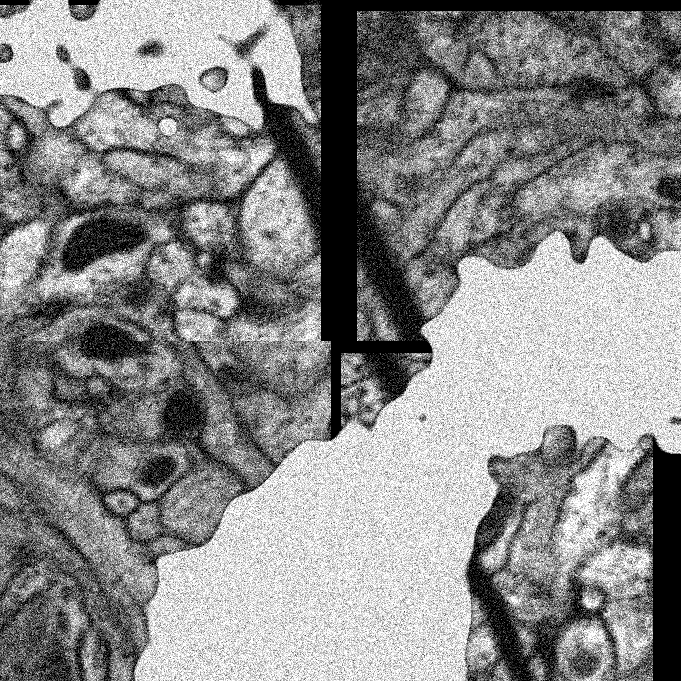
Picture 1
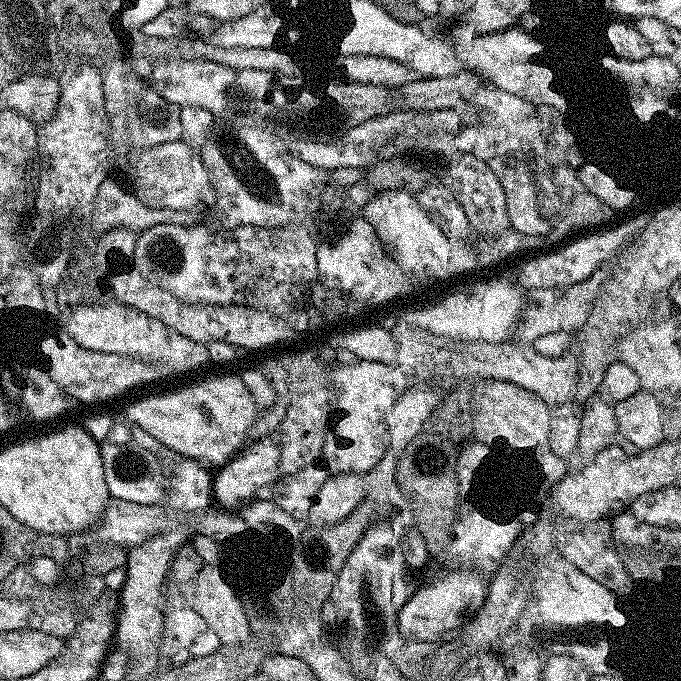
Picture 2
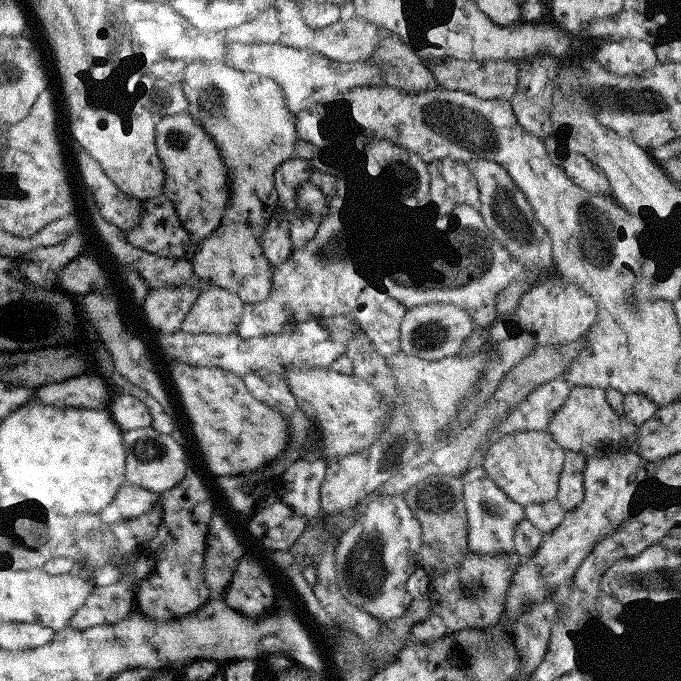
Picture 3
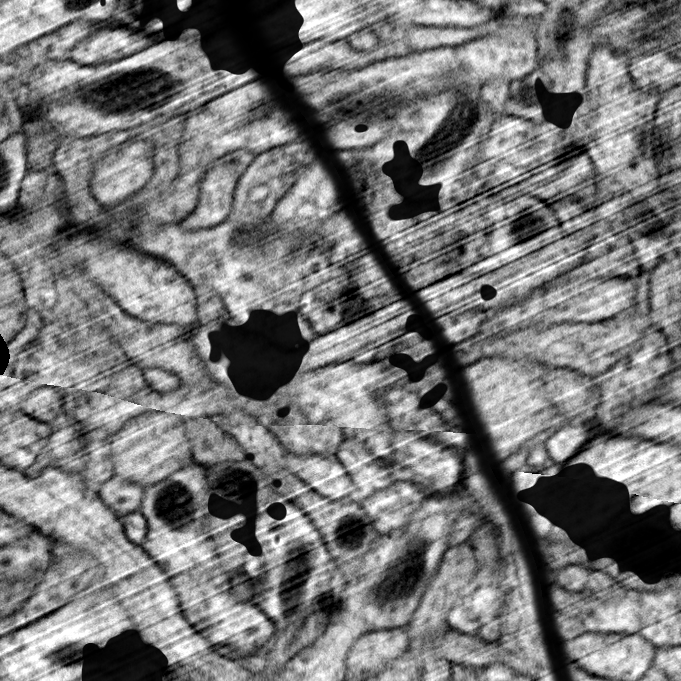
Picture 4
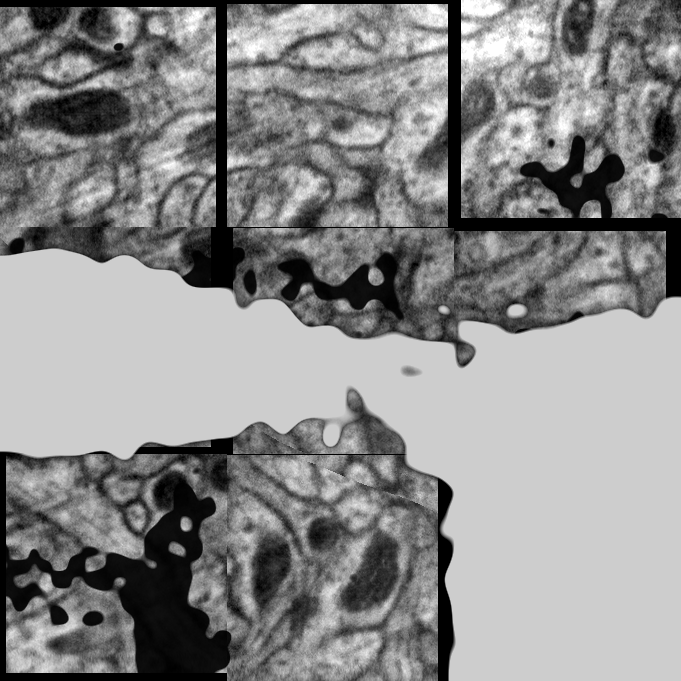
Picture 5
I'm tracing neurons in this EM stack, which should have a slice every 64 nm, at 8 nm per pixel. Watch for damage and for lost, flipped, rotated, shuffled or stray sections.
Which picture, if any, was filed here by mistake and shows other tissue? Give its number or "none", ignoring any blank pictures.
none

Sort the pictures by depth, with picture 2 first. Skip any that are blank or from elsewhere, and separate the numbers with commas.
2, 4, 5, 1, 3

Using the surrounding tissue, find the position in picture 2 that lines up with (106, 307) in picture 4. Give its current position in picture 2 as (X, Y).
(607, 272)

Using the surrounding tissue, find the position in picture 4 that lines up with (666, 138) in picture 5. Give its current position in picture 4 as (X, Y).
(652, 148)

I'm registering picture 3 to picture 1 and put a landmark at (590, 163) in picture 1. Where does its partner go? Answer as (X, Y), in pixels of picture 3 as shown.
(91, 132)

